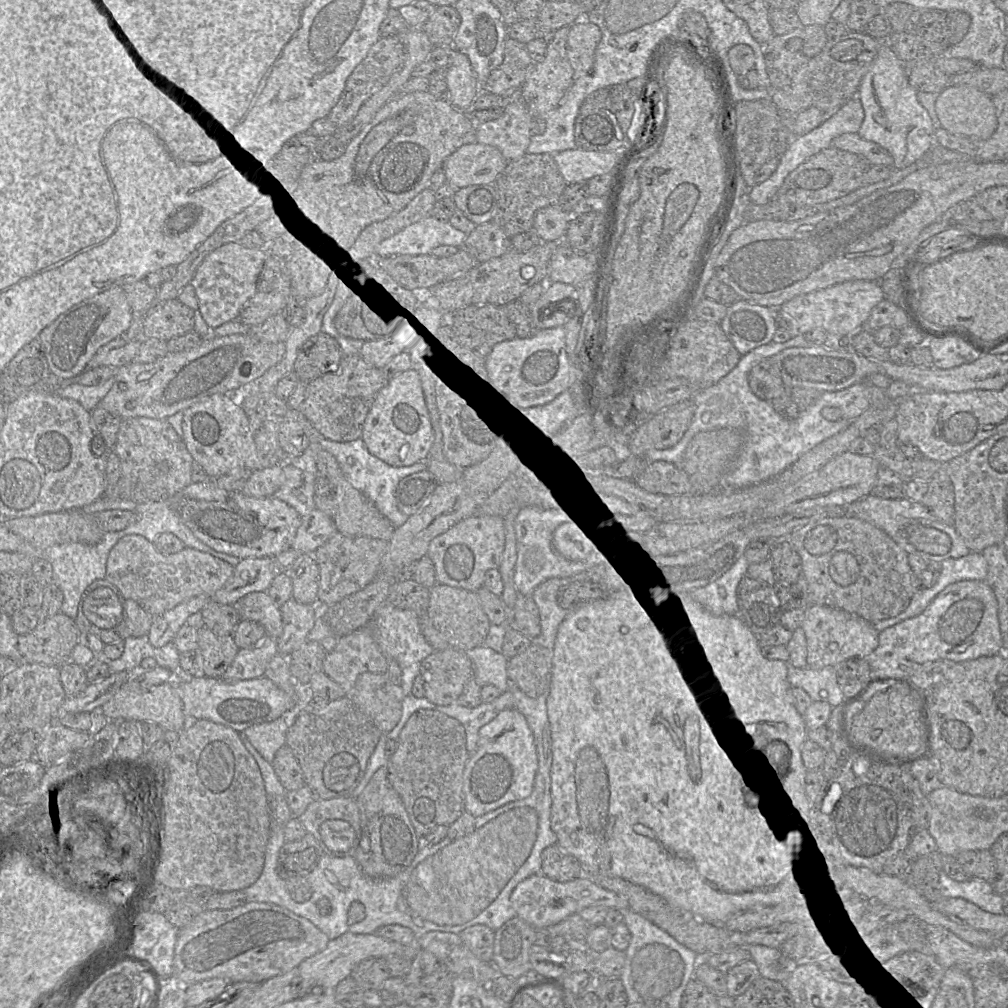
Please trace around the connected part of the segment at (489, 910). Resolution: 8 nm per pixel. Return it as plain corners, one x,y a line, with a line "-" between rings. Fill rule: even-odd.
511,685
510,689
502,693
490,703
482,703
475,708
467,708
455,702
448,706
438,706
426,698
416,698
413,695
403,696
402,716
396,727
386,734
387,740
398,740
401,730
410,716
419,710
434,710
448,717
458,720
466,732
466,747
471,754
476,750
479,741
479,730
491,722
501,711
515,709
523,714
534,735
538,756
538,771
535,777
533,791
528,798
508,803
482,816
464,813
448,828
447,836
437,844
420,846
411,865
401,874
388,879
375,879
367,876
361,870
354,857
337,858
324,854
318,866
307,876
311,887
311,898
303,903
295,902
289,895
286,882
277,873
279,852
286,842
283,825
274,825
271,820
270,837
266,846
265,861
260,877
251,886
244,889
247,902
271,903
283,907
294,914
309,920
323,932
328,939
336,939
345,933
374,934
376,930
386,925
400,925
409,928
416,936
431,932
452,933
459,935
463,930
475,925
485,925
496,931
505,922
517,916
510,897
517,885
531,875
539,874
542,866
542,852
549,846
557,844
557,836
550,823
551,817
551,766
552,741
547,716
546,701
549,692
531,698
520,689
-
326,898
331,904
328,915
321,915
318,902
-
358,901
365,907
365,918
358,923
349,924
348,911
350,905

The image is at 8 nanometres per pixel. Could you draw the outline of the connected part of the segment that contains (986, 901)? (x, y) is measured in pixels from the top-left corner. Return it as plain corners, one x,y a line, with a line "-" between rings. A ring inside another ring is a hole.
940,873
940,891
943,898
962,898
992,914
1003,914
1003,896
997,894
990,881
972,878
959,882

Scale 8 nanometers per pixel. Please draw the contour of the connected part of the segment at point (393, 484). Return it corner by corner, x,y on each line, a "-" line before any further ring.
362,438
347,442
337,442
329,439
322,439
320,443
310,443
308,448
300,456
287,457
285,463
290,463
293,466
316,474
316,453
318,450
324,449
330,452
338,461
343,473
348,478
350,483
363,492
378,508
378,510
395,528
403,525
408,515
402,513
397,506
395,492
399,482
406,476
427,469
426,460
416,462
410,466
392,466
378,457
374,456
367,448

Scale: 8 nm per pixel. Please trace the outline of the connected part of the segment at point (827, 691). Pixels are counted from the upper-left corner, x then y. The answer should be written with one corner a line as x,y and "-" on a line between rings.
788,665
787,680
791,687
802,688
813,702
827,702
837,707
846,698
838,684
837,667
811,669

